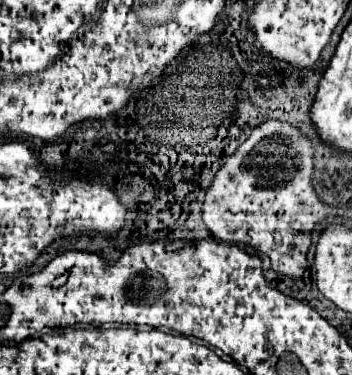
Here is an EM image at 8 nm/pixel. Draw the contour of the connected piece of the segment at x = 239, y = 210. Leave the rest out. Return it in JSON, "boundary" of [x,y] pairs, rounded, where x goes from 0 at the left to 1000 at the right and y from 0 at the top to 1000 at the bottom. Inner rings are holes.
{"boundary":[[[756,317],[750,328],[716,344],[710,365],[693,381],[682,381],[682,392],[659,413],[642,413],[636,440],[602,477],[602,493],[585,504],[574,589],[608,632],[648,648],[705,648],[773,691],[778,723],[818,739],[852,739],[875,707],[869,675],[881,659],[881,616],[903,589],[955,573],[949,568],[955,552],[920,547],[903,531],[886,467],[892,467],[886,371],[864,349],[813,323]]]}

